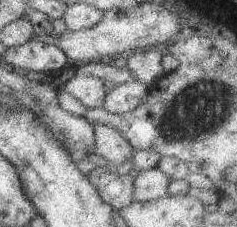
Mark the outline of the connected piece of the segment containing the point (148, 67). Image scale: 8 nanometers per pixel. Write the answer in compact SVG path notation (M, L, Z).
M152 48L149 51L135 51L133 55L129 55L127 67L134 79L150 87L162 78L165 75L165 69L161 65L162 54L159 49Z

